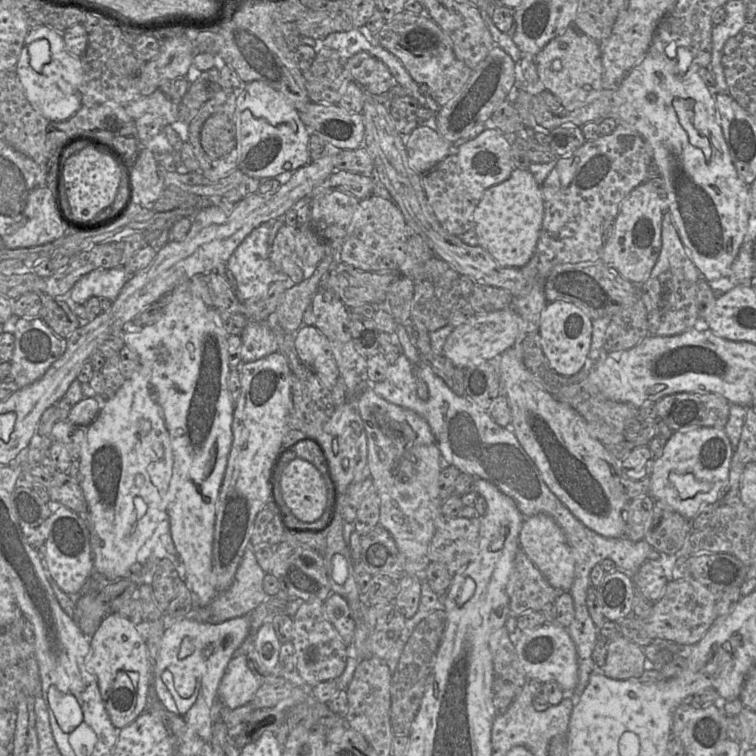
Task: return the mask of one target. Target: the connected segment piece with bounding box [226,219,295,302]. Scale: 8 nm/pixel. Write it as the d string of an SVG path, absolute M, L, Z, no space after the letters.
M276 219L265 222L252 230L238 245L226 263L226 267L233 274L236 281L235 293L242 302L258 301L267 293L270 285L276 280L285 281L287 289L295 284L283 272L278 272L270 261L268 237L275 221Z

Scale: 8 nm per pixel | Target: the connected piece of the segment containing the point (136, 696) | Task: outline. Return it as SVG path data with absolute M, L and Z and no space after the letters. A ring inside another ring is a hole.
M109 613L89 637L89 642L89 668L97 679L105 709L113 726L124 728L147 711L147 693L152 685L152 674L146 641L128 617Z

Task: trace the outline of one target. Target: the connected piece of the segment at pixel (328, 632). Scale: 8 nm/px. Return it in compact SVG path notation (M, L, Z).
M314 599L304 601L293 616L293 639L296 654L296 671L306 685L313 687L328 680L338 680L345 670L350 647L327 619L324 612L324 601Z

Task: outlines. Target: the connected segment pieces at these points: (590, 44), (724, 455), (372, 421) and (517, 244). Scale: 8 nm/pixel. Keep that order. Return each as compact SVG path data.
M573 25L536 54L534 63L539 81L560 100L566 111L582 107L604 89L600 45Z
M698 427L674 431L661 456L653 463L650 496L691 520L704 506L719 499L729 478L733 452L731 442L722 429Z
M372 388L366 389L363 393L360 394L357 401L357 410L363 421L366 436L367 436L367 467L369 471L369 476L373 480L373 483L376 487L379 499L380 499L380 516L379 524L384 527L393 537L399 551L401 552L404 559L404 573L410 574L413 576L422 577L424 571L426 570L428 564L431 562L428 557L428 550L430 543L433 539L435 533L435 519L441 515L441 505L442 500L439 497L439 488L438 488L438 478L441 470L449 464L444 463L440 449L437 445L436 439L431 431L431 428L428 422L416 412L403 408L401 406L392 404L380 396L378 396Z
M514 169L506 181L489 188L478 202L474 213L474 230L478 246L486 250L501 267L521 269L528 264L535 253L544 214L541 186L528 170Z

